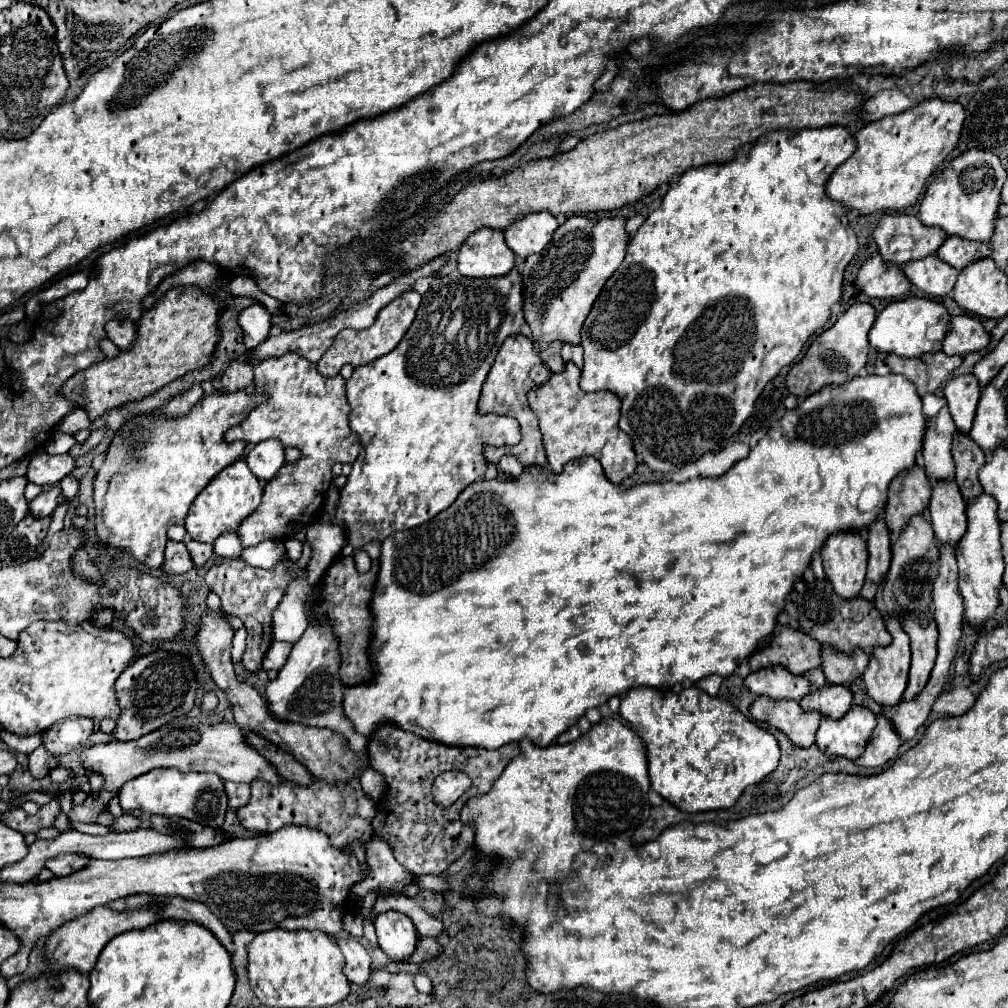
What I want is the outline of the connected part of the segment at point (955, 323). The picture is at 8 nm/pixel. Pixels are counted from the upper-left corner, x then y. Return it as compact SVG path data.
M960 314L950 320L950 330L944 340L944 352L948 356L964 356L968 352L980 352L990 344L990 334L984 330L980 320Z

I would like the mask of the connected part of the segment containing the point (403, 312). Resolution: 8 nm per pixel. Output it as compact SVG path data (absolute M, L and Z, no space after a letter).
M416 290L404 292L402 296L398 296L396 300L392 300L390 304L386 304L380 310L380 314L378 314L378 318L376 318L376 322L374 322L372 328L368 328L368 330L350 330L350 328L342 330L334 338L332 346L318 360L318 372L326 374L326 376L336 376L344 364L350 364L350 366L358 368L362 364L368 364L368 362L372 362L372 360L376 360L376 358L392 352L398 346L398 342L404 338L404 334L410 328L410 324L414 322L420 302L422 302L422 296Z

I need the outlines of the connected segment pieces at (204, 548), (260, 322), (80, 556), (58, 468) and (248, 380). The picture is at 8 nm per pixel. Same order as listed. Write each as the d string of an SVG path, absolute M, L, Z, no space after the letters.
M188 540L186 546L188 546L188 552L190 552L190 556L192 556L194 566L202 566L202 564L212 556L212 544L202 544L202 542Z
M252 304L240 312L240 326L244 332L244 344L246 348L256 348L270 336L270 312L266 310L264 304Z
M80 546L72 558L72 570L78 578L84 578L84 580L92 580L92 582L100 582L102 576L100 576L100 568L96 566L96 562L90 558L90 554Z
M36 454L30 458L26 478L40 486L44 486L44 484L56 486L72 470L74 470L74 458L70 454L60 454L60 456Z
M234 360L222 374L220 378L222 388L226 392L238 392L238 390L246 390L252 384L252 366L242 362L242 360Z

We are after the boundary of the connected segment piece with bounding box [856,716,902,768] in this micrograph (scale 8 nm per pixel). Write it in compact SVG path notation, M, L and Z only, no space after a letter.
M878 716L878 726L874 728L870 746L866 746L866 752L856 762L866 768L884 766L892 758L896 758L900 746L902 746L902 738L898 736L894 724L886 716Z

